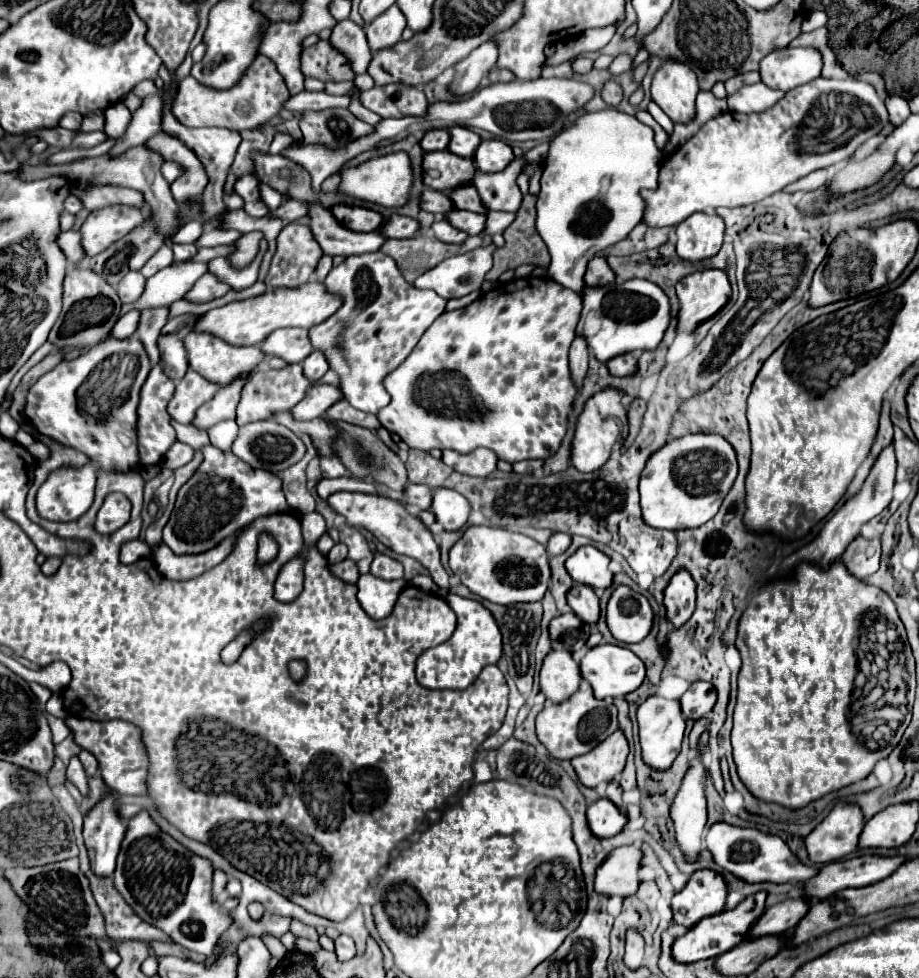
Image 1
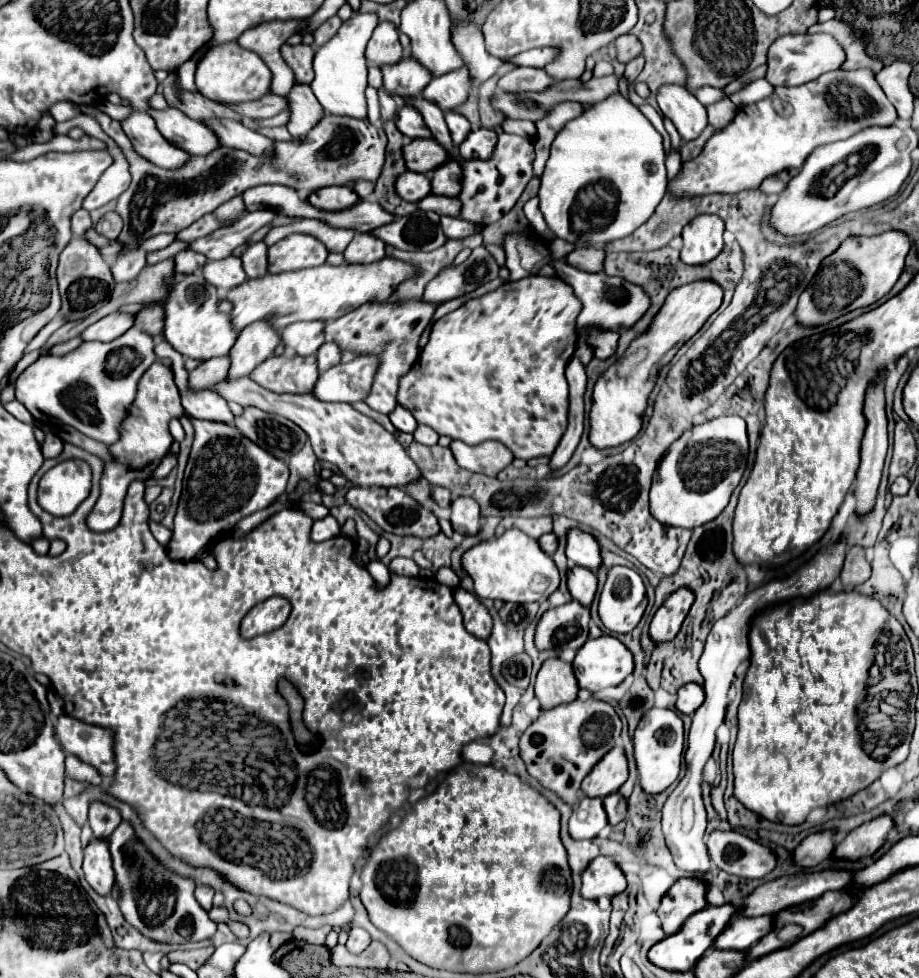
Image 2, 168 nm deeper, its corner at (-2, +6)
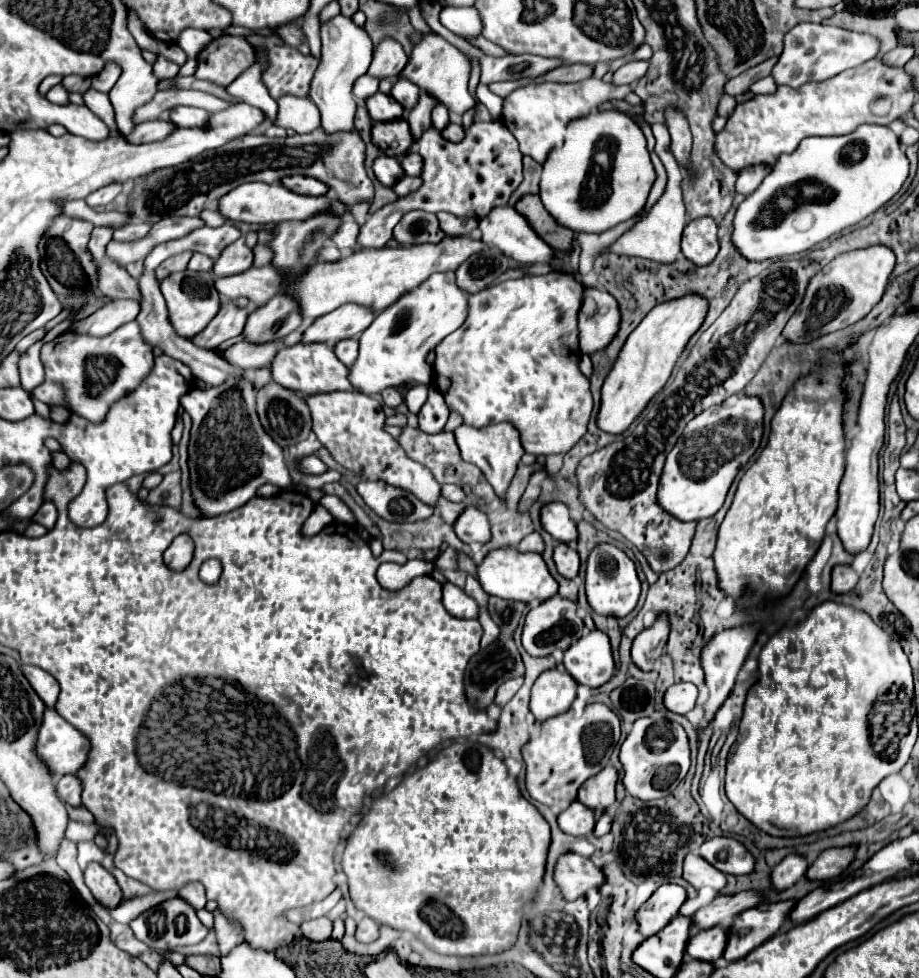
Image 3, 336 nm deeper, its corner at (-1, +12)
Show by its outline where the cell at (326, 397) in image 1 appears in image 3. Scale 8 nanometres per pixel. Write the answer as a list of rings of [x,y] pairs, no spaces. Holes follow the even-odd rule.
[[[440,272],[440,274],[432,274],[426,282],[422,282],[422,286],[414,288],[412,292],[406,292],[402,298],[398,298],[392,306],[388,306],[386,310],[382,310],[374,322],[362,332],[360,336],[360,348],[358,348],[358,358],[352,366],[348,366],[348,380],[350,384],[362,392],[362,394],[376,394],[388,386],[398,386],[406,380],[410,380],[412,384],[428,384],[432,378],[432,368],[426,362],[426,354],[430,350],[434,350],[434,346],[444,338],[444,334],[454,332],[464,320],[466,320],[466,300],[468,294],[462,292],[456,286],[454,280],[454,272]]]

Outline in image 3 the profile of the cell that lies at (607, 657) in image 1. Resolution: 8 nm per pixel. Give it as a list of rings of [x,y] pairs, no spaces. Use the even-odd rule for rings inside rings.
[[[600,630],[588,632],[564,652],[564,666],[578,684],[590,688],[606,684],[616,670],[610,638]]]

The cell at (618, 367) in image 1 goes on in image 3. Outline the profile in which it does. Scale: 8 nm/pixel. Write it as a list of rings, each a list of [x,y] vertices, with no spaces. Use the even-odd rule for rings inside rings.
[[[588,288],[584,290],[584,296],[596,302],[596,312],[592,318],[580,314],[580,352],[594,354],[596,350],[604,350],[616,336],[620,324],[620,310],[616,298],[612,298],[612,294],[608,294],[606,290]]]

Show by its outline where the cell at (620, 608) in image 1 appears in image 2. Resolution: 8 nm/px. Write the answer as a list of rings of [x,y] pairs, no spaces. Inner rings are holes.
[[[611,566],[599,596],[599,618],[611,632],[631,632],[647,608],[641,576],[627,566]]]

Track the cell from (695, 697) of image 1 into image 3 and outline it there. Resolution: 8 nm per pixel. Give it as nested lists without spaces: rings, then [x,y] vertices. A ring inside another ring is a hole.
[[[674,684],[664,694],[664,706],[670,712],[686,714],[694,708],[698,698],[698,688],[694,684]]]

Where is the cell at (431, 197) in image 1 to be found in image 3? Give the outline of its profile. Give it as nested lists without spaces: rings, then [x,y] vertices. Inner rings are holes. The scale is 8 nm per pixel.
[[[380,156],[374,162],[374,174],[376,178],[384,184],[384,186],[394,186],[402,176],[404,176],[404,168],[400,164],[398,158],[390,158],[390,156]]]

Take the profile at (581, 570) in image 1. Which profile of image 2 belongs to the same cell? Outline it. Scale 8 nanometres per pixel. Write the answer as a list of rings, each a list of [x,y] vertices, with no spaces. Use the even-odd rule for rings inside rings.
[[[577,528],[567,530],[565,554],[567,554],[569,562],[573,562],[577,566],[591,568],[591,570],[601,564],[599,544],[595,542],[595,538],[589,532],[583,532],[583,530],[577,530]]]

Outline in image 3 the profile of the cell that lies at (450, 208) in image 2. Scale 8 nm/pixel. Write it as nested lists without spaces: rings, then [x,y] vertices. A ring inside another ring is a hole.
[[[404,176],[404,178],[400,178],[398,182],[396,182],[396,186],[392,188],[398,196],[408,196],[408,194],[412,194],[412,192],[416,192],[418,188],[422,186],[422,178],[412,178],[412,176]]]

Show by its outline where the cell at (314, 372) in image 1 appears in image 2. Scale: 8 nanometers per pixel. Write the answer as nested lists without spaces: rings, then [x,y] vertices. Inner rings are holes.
[[[325,342],[317,352],[317,362],[319,362],[319,372],[333,368],[335,364],[341,362],[341,348],[335,342]]]

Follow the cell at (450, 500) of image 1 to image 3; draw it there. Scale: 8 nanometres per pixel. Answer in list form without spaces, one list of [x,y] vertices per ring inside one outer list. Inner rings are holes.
[[[468,504],[460,518],[454,522],[454,530],[458,538],[466,544],[470,542],[488,542],[490,540],[490,522],[484,512],[480,512],[476,506]]]

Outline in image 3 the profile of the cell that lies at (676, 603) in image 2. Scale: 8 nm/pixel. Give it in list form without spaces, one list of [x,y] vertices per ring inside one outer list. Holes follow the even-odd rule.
[[[662,614],[654,620],[654,624],[646,630],[642,630],[634,638],[632,646],[632,662],[642,668],[642,670],[654,670],[656,660],[664,654],[664,646],[670,634],[670,620],[668,616]]]

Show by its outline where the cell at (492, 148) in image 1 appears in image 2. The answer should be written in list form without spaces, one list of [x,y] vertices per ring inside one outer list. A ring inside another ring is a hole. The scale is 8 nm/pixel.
[[[477,128],[473,130],[459,146],[459,152],[465,160],[473,160],[473,158],[489,158],[493,148],[497,142],[497,134],[493,130],[487,128]]]

